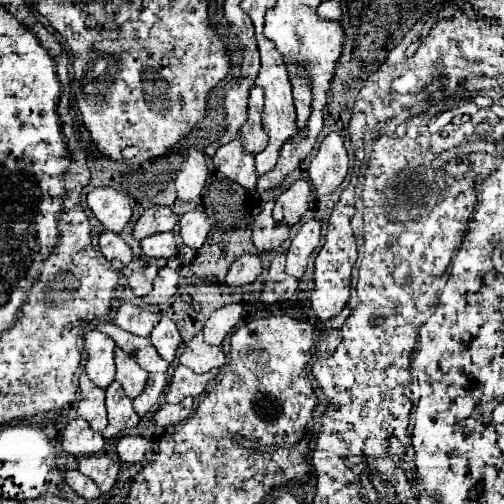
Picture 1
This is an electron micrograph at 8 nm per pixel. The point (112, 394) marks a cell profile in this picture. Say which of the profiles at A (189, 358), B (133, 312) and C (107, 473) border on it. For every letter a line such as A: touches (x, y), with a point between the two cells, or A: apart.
A: apart
B: apart
C: apart

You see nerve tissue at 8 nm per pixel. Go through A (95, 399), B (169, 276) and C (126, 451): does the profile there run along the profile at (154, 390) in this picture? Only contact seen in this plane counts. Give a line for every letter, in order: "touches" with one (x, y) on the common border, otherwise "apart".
A: apart
B: apart
C: apart

